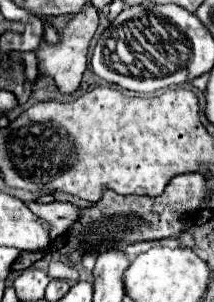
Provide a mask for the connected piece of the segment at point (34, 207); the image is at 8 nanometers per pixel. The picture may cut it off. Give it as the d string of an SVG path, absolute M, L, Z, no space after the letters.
M25 202L31 206L31 212L39 216L49 226L49 236L55 240L61 236L75 220L77 220L77 206L63 204L63 202L51 202L51 204L39 204L39 202Z

